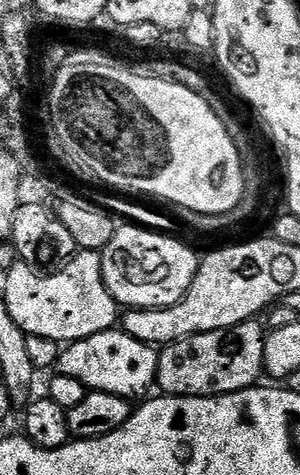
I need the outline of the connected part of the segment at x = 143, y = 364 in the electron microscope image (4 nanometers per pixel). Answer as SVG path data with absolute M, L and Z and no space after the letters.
M111 328L102 334L94 334L90 338L82 338L74 340L67 345L60 353L58 361L58 372L61 376L69 376L70 378L78 378L88 389L94 392L105 392L106 394L118 394L129 398L143 397L149 387L150 389L156 383L156 371L158 370L158 362L160 361L160 353L153 345L146 342L138 342L138 338L134 338L130 334L126 334L122 330Z

